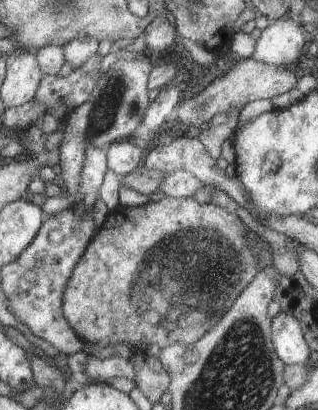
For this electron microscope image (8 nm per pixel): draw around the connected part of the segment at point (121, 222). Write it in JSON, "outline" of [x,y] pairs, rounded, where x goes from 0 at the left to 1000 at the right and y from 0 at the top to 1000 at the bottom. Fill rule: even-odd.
{"outline":[[[516,480],[497,495],[459,495],[428,510],[365,505],[308,559],[214,685],[201,720],[208,783],[270,837],[314,846],[390,837],[409,851],[453,851],[459,841],[516,851],[553,837],[591,846],[623,837],[818,661],[811,627],[786,607],[767,563],[774,549],[742,524],[679,500],[635,500],[610,480]]]}

